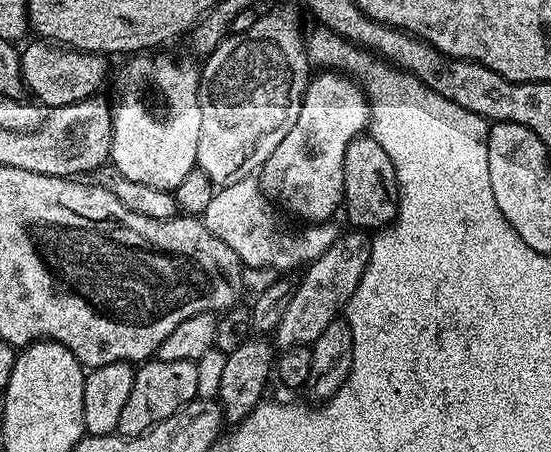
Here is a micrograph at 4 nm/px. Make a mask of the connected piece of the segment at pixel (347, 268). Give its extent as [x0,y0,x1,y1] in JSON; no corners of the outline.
[274,230,370,349]

